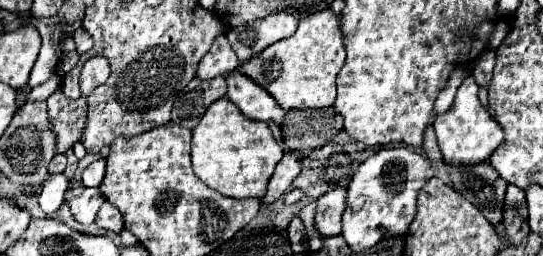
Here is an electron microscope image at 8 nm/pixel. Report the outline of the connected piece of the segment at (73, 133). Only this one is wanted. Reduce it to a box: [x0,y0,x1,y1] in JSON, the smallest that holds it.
[47,86,87,152]

